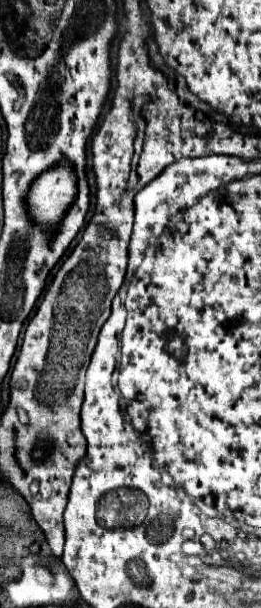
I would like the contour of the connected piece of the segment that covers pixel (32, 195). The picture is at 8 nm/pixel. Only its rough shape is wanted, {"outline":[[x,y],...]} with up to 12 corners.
{"outline":[[70,165],[50,169],[28,193],[28,211],[54,227],[76,197]]}

